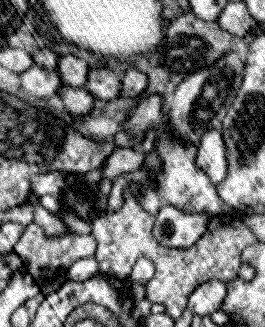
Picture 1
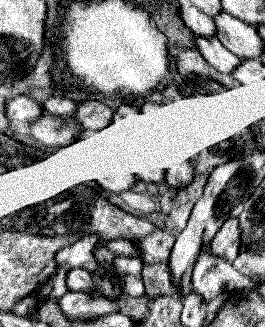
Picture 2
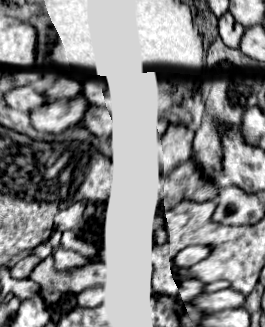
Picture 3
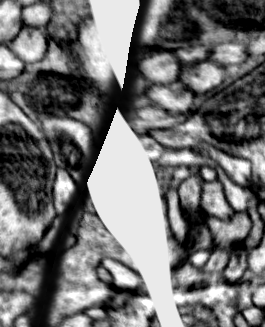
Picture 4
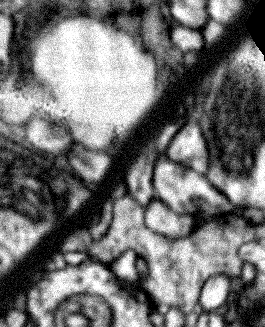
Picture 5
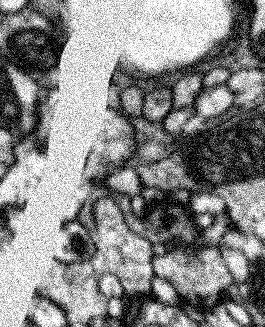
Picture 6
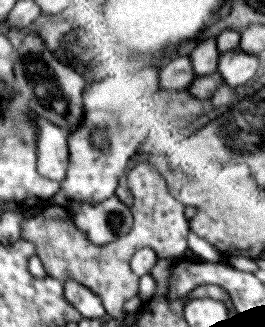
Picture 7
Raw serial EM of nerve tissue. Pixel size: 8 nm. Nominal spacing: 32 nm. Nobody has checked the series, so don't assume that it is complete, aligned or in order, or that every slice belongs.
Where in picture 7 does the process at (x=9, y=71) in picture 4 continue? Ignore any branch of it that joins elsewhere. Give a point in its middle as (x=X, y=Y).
(x=24, y=11)

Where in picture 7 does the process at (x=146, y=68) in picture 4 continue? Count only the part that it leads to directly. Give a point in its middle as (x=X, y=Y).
(x=204, y=58)

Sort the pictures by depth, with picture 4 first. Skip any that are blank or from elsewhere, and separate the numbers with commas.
4, 5, 2, 3, 1, 6, 7

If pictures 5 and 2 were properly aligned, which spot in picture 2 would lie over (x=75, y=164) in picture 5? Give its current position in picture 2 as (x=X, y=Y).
(x=103, y=183)

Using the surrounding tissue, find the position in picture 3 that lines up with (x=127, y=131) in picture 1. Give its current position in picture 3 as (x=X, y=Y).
(x=178, y=106)

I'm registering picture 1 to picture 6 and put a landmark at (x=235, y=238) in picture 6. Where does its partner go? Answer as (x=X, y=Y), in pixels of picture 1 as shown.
(x=16, y=212)

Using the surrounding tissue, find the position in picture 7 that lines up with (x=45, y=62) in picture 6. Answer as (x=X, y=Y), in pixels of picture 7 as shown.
(x=92, y=59)

